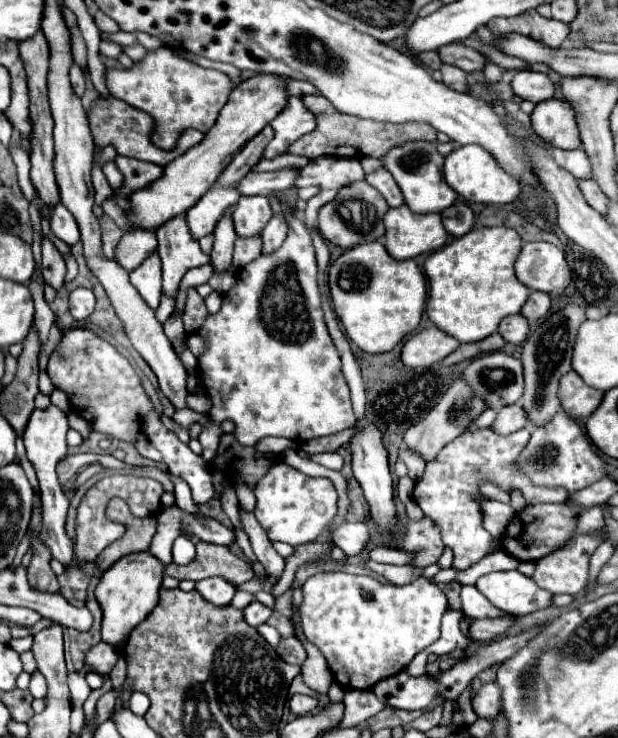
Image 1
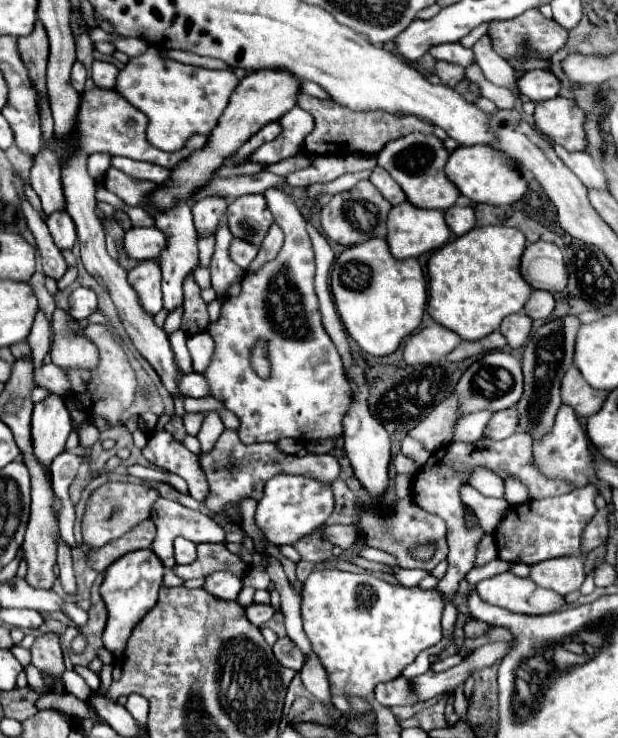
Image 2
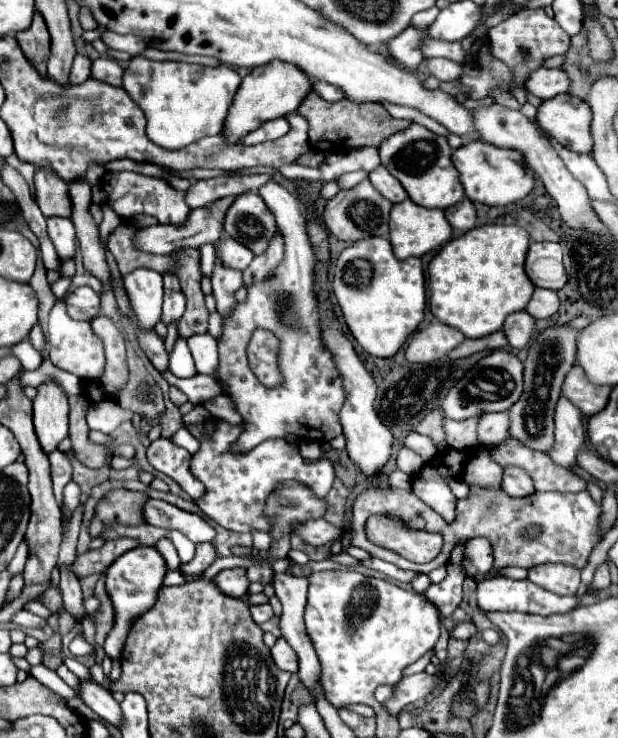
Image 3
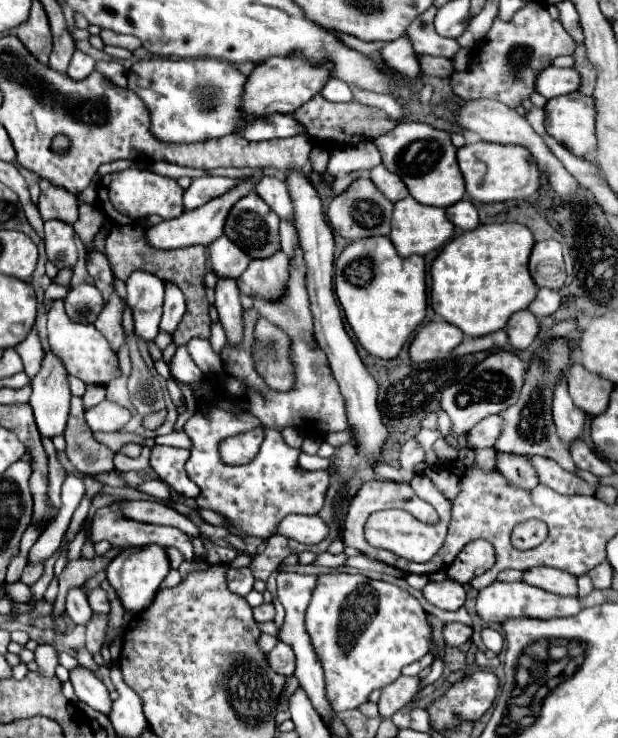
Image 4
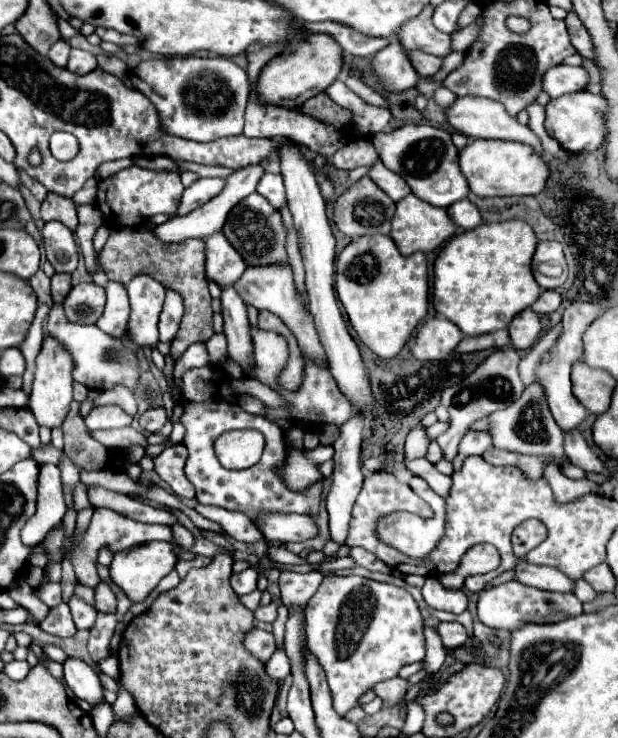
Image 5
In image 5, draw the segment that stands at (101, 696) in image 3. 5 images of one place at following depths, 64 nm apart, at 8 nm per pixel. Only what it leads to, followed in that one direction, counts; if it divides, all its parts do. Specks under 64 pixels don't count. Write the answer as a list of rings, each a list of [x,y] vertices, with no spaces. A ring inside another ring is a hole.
[[[66,658],[62,666],[64,666],[64,680],[76,698],[86,700],[88,704],[98,704],[104,700],[102,684],[94,668],[90,668],[80,658]]]

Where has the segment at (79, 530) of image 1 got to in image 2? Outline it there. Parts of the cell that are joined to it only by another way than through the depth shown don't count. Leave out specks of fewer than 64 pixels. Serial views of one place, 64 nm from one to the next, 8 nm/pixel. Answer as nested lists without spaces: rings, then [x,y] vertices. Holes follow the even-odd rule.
[[[108,482],[100,486],[92,496],[86,506],[86,514],[82,520],[82,534],[84,542],[90,546],[90,550],[96,550],[110,540],[116,540],[124,536],[128,530],[138,526],[150,516],[152,504],[158,500],[158,492],[146,486],[136,486],[136,484],[124,484],[124,482]]]

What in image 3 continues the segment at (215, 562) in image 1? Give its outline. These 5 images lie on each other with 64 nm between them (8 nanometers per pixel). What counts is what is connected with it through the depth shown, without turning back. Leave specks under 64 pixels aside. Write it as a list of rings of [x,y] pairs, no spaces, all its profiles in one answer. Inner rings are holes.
[[[204,542],[204,544],[200,544],[200,550],[196,550],[196,556],[194,556],[188,564],[180,566],[180,570],[186,572],[186,574],[192,574],[192,576],[198,576],[198,574],[202,574],[214,560],[216,560],[214,546],[212,546],[210,542]]]

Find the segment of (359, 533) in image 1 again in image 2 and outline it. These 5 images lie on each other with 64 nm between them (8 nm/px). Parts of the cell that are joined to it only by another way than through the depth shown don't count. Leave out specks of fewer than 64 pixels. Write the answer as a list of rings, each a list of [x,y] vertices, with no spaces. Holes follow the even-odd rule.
[[[324,524],[322,526],[322,536],[328,542],[332,542],[340,548],[350,548],[350,546],[356,544],[360,534],[358,534],[358,528],[354,524],[350,524],[350,526],[328,526],[328,524]]]

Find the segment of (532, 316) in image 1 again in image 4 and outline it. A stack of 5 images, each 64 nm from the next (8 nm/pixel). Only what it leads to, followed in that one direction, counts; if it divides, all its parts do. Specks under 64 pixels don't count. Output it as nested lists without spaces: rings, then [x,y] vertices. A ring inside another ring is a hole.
[[[540,288],[536,300],[528,306],[528,310],[536,316],[536,318],[544,318],[554,314],[560,308],[560,294],[556,290],[550,288]]]

